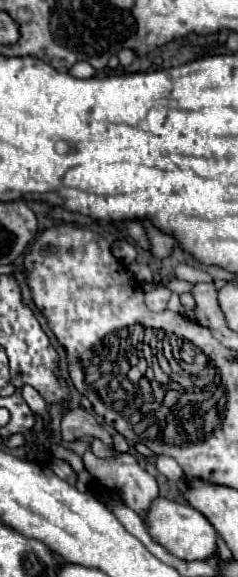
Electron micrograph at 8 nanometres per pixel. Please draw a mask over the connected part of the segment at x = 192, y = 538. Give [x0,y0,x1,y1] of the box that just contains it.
[148,497,218,561]

